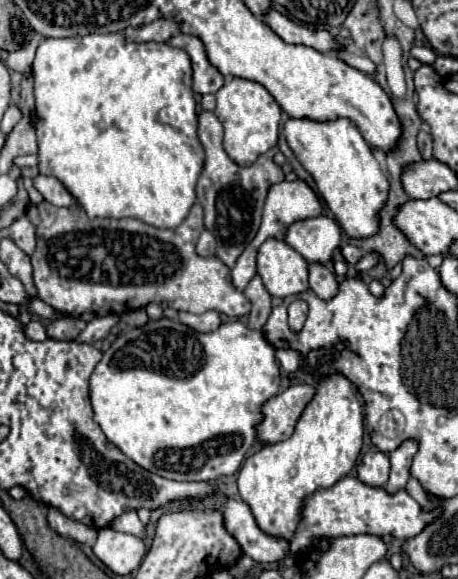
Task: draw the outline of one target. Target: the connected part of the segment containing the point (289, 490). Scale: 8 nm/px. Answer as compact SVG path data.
M317 349L317 351L309 351L305 355L305 365L313 371L313 379L317 381L317 387L315 387L315 397L303 409L297 425L295 425L293 435L281 443L261 447L253 457L245 459L243 467L239 469L239 475L237 475L237 489L239 489L241 499L251 507L257 525L265 533L275 535L275 537L285 537L285 539L293 537L293 533L301 521L303 497L311 495L319 487L331 487L341 477L345 477L355 467L355 461L357 461L361 445L363 445L363 409L361 409L361 403L357 399L355 387L339 371L329 373L329 375L321 375L319 367L321 367L323 357L333 359L335 349Z

